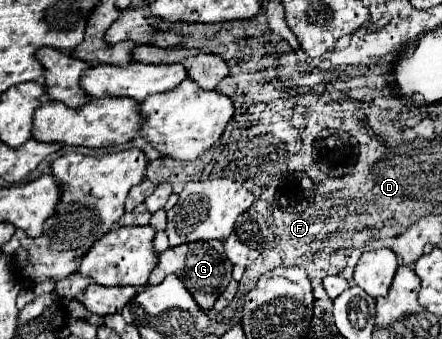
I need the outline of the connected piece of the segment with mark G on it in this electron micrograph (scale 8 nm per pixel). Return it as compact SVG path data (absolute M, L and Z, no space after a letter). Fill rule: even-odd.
M218 240L192 242L192 244L180 244L180 246L160 252L156 270L152 270L148 282L158 284L168 274L176 274L184 282L188 292L194 296L198 306L202 306L202 310L210 310L214 306L216 298L222 294L224 286L228 286L228 282L232 280L232 264L224 254L222 242L218 242Z

